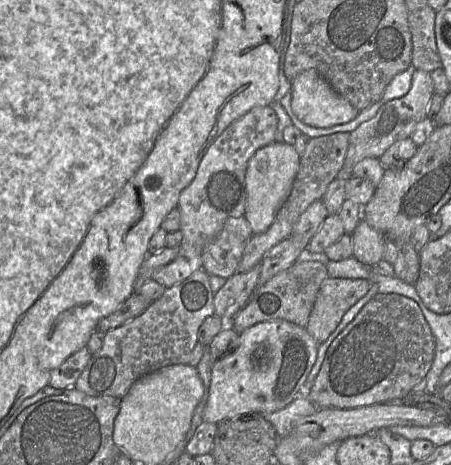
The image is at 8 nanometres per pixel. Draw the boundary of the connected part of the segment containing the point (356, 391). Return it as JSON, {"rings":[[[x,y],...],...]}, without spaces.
{"rings":[[[378,292],[328,347],[309,400],[318,408],[335,409],[400,400],[425,378],[434,354],[435,339],[417,302],[398,293]]]}

